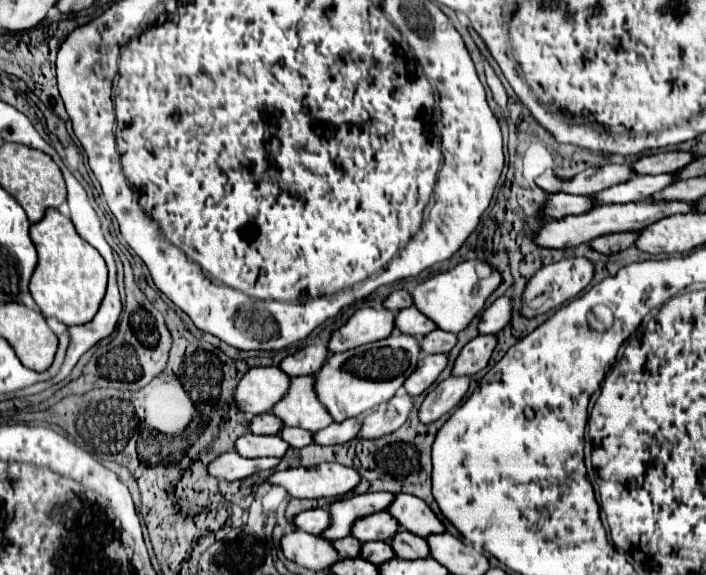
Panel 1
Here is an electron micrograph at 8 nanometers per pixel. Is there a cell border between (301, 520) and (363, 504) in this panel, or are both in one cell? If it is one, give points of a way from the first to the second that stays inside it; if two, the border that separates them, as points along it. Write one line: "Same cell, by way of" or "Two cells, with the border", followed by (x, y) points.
Two cells, with the border (323, 536), (323, 534), (325, 534), (325, 532), (329, 530), (330, 525), (333, 523), (333, 518), (330, 515), (328, 508)

